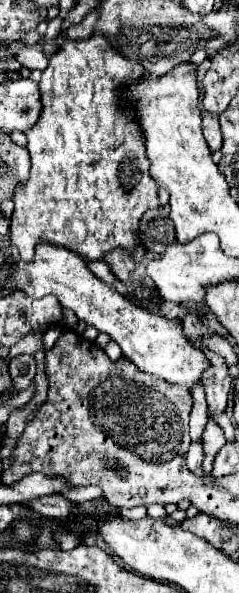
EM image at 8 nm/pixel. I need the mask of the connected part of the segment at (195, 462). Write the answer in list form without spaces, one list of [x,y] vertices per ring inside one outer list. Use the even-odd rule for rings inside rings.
[[[194,442],[194,444],[190,444],[190,450],[188,450],[188,454],[186,454],[186,466],[188,466],[188,470],[192,472],[192,474],[196,474],[196,476],[208,476],[204,470],[202,470],[202,444],[200,442]]]

